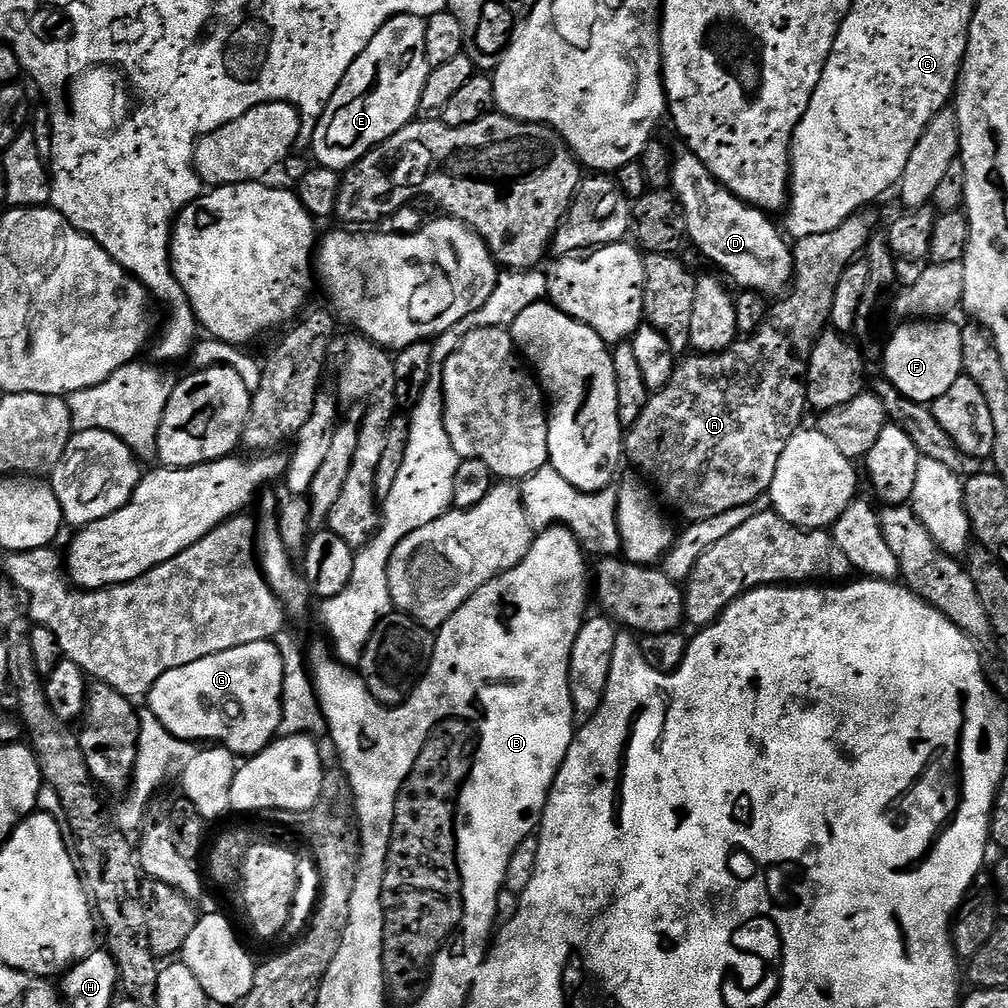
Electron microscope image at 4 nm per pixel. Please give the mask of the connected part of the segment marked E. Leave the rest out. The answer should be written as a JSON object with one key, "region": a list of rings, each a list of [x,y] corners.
{"region":[[[395,16],[390,18],[374,34],[370,46],[358,54],[358,58],[346,70],[338,90],[330,98],[318,126],[310,141],[312,152],[316,155],[315,163],[322,168],[333,168],[343,173],[345,168],[357,164],[371,148],[377,148],[384,140],[389,140],[398,130],[405,128],[418,116],[418,102],[422,98],[422,90],[426,86],[429,74],[426,58],[426,26],[422,16]]]}

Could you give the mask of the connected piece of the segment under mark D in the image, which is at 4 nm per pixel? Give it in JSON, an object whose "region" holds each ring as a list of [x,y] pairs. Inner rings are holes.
{"region":[[[681,150],[677,156],[675,153],[670,167],[670,191],[680,204],[686,236],[689,241],[692,239],[693,246],[710,263],[717,264],[719,271],[733,285],[737,284],[737,289],[760,292],[767,298],[787,293],[792,282],[792,248],[777,221],[775,224],[772,221],[775,219],[763,208],[739,200],[731,190],[719,184],[693,152]]]}

